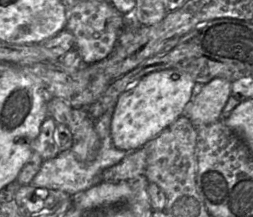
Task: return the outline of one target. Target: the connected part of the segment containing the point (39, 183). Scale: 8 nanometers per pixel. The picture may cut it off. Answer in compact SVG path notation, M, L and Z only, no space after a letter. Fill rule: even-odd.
M116 102L112 108L107 108L103 115L95 120L95 130L100 139L100 147L91 161L82 162L76 158L71 150L60 152L58 156L43 162L39 172L33 178L31 186L48 190L60 190L70 196L88 190L89 188L101 183L101 173L119 163L128 153L117 149L111 139L111 120Z

